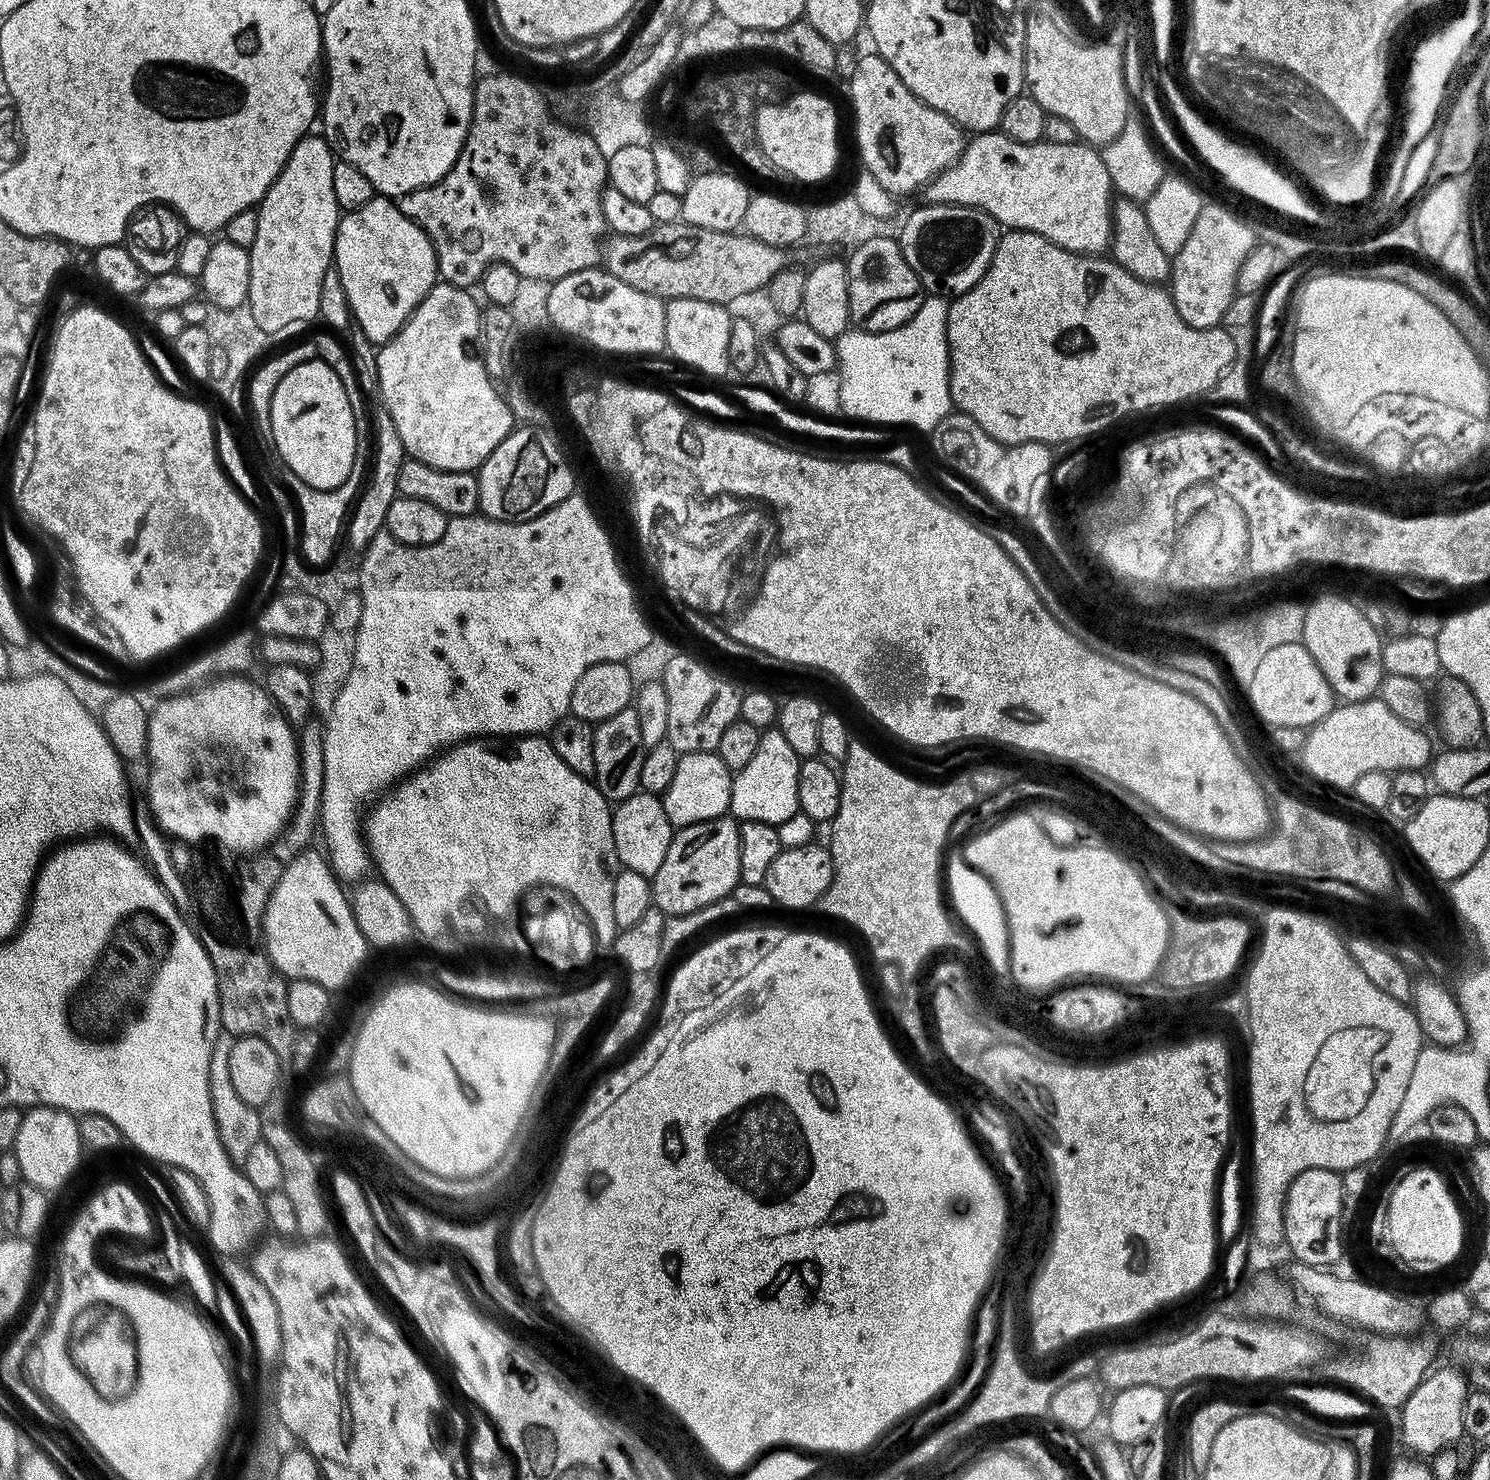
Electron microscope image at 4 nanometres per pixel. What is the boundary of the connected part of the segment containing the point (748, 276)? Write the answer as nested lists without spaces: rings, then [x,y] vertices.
[[[683,222],[657,224],[648,233],[638,237],[612,234],[602,244],[603,267],[610,274],[614,274],[614,278],[626,282],[626,286],[634,286],[634,290],[642,290],[642,294],[654,294],[665,302],[678,298],[694,298],[698,302],[714,302],[725,306],[731,305],[731,300],[740,300],[759,288],[760,291],[767,289],[774,274],[789,267],[788,254],[788,248],[762,242],[740,230],[706,230],[702,226],[690,226]]]

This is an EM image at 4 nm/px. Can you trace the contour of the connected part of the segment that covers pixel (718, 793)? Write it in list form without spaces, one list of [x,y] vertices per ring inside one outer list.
[[[685,752],[677,759],[674,778],[668,789],[662,793],[662,803],[670,822],[674,826],[685,824],[697,824],[703,820],[716,820],[725,815],[732,806],[732,777],[733,769],[722,762],[722,758],[716,752]]]

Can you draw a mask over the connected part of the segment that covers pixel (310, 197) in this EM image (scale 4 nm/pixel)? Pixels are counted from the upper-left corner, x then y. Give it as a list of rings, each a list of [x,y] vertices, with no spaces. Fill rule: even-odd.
[[[320,134],[302,137],[294,146],[286,166],[266,190],[258,205],[258,238],[249,251],[250,290],[247,307],[254,314],[258,326],[269,334],[276,334],[291,324],[316,320],[320,314],[318,298],[322,294],[324,275],[333,267],[336,229],[342,213],[334,198],[334,153],[328,141]]]

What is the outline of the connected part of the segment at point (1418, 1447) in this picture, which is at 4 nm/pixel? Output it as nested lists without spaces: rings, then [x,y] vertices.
[[[1433,1367],[1399,1409],[1400,1436],[1412,1451],[1409,1453],[1417,1457],[1431,1458],[1444,1447],[1459,1445],[1459,1440],[1465,1439],[1462,1410],[1466,1406],[1470,1381],[1459,1367],[1456,1368]]]

